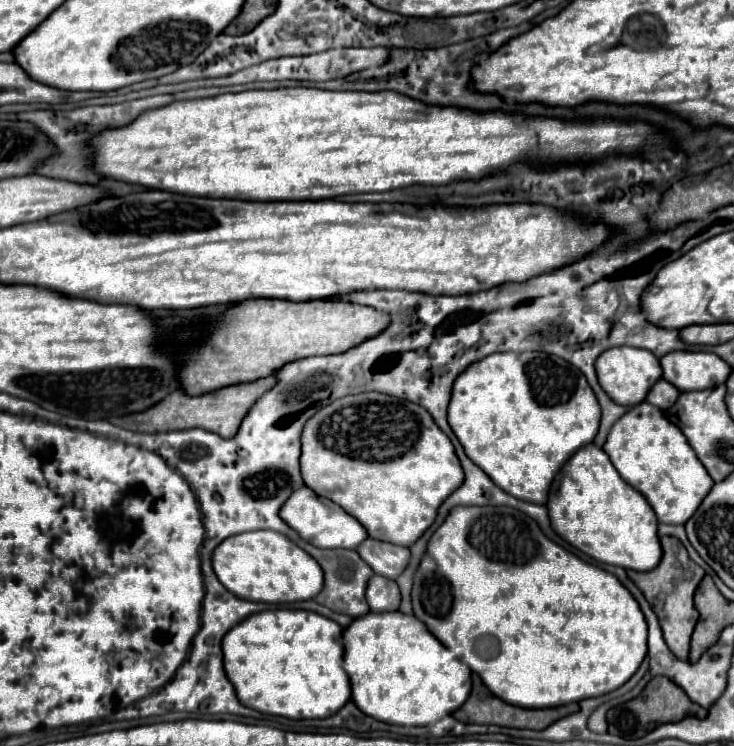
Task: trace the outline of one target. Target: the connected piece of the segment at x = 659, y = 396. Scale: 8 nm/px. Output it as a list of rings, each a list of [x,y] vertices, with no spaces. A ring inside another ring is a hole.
[[[661,378],[657,384],[653,384],[653,390],[649,392],[649,398],[645,398],[645,400],[655,404],[657,408],[665,410],[665,408],[669,408],[677,400],[677,396],[679,396],[679,390],[671,382],[665,382]]]

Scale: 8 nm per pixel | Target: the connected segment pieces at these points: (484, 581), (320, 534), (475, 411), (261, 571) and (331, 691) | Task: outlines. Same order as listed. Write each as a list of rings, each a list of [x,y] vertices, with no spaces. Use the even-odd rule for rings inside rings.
[[[455,506],[455,510],[447,514],[445,522],[433,532],[427,544],[427,552],[421,558],[421,564],[413,576],[411,602],[413,602],[415,618],[425,622],[425,626],[429,626],[429,632],[433,632],[433,636],[443,646],[447,646],[455,654],[455,658],[459,658],[473,672],[477,672],[483,684],[497,698],[521,708],[551,708],[569,702],[579,702],[591,696],[603,696],[623,686],[637,672],[637,668],[641,666],[647,654],[647,622],[635,598],[629,594],[629,590],[613,574],[579,560],[575,554],[551,542],[539,530],[535,520],[509,506]]]
[[[301,486],[297,488],[297,492],[293,492],[285,506],[281,506],[279,512],[281,520],[291,526],[303,540],[307,540],[309,544],[317,546],[317,548],[351,548],[355,550],[365,538],[367,538],[367,530],[353,518],[349,516],[343,508],[339,508],[337,504],[319,498],[311,488]]]
[[[505,352],[505,354],[489,354],[489,358],[481,358],[481,362],[473,362],[465,374],[457,376],[453,384],[453,398],[447,410],[449,426],[453,426],[453,434],[461,442],[465,454],[497,486],[501,486],[507,494],[533,502],[545,504],[549,486],[559,468],[585,444],[591,444],[599,430],[599,402],[587,384],[581,370],[565,362],[563,358],[541,354],[541,352]]]
[[[269,530],[243,532],[225,538],[211,554],[213,572],[221,584],[239,598],[267,604],[291,604],[311,600],[323,588],[323,570],[287,536]]]
[[[281,608],[281,610],[263,610],[251,614],[249,618],[233,626],[227,636],[223,636],[221,648],[223,648],[225,674],[235,686],[237,698],[253,710],[295,720],[327,718],[329,714],[345,706],[345,702],[349,702],[351,698],[349,678],[343,670],[341,632],[343,628],[337,622],[309,610],[305,612],[305,610]]]

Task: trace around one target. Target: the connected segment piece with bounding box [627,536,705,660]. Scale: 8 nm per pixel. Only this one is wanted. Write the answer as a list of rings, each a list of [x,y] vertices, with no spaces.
[[[663,536],[661,538],[661,546],[663,546],[663,558],[657,564],[657,568],[649,570],[649,572],[631,572],[627,570],[627,576],[637,584],[637,588],[645,594],[647,602],[653,606],[653,612],[657,614],[659,622],[661,622],[661,630],[665,634],[665,642],[669,646],[669,650],[673,650],[673,654],[681,660],[687,660],[689,656],[689,640],[693,634],[693,628],[697,624],[697,610],[693,606],[693,592],[697,588],[697,584],[701,582],[701,578],[705,576],[703,568],[697,566],[685,546],[673,538],[673,536]]]

